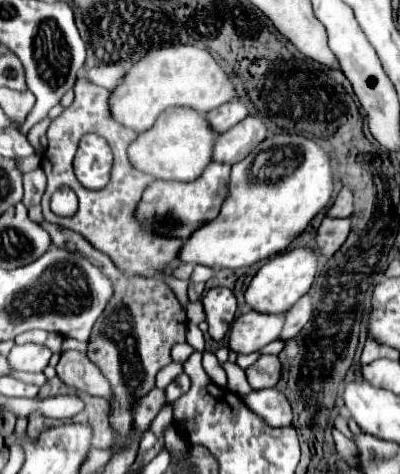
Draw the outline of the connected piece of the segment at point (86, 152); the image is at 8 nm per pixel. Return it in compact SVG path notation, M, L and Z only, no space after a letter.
M88 134L80 140L78 158L74 158L74 172L82 186L98 190L108 184L112 168L112 150L104 138Z

